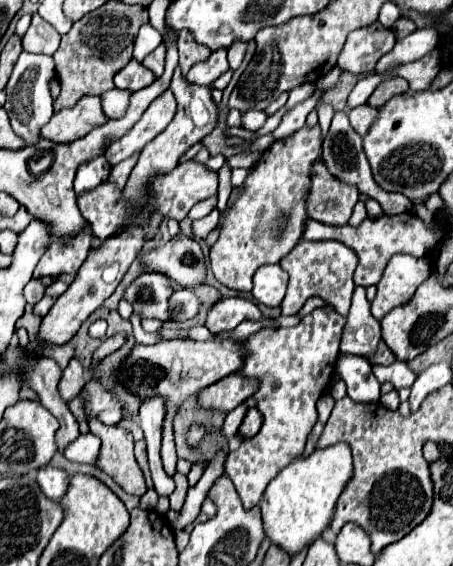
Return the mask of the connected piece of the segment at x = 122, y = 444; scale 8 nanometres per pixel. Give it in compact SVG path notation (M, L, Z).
M88 417L88 427L102 441L96 467L110 475L126 493L142 497L146 493L146 483L134 459L132 433L118 425L104 425L96 421L96 417Z

